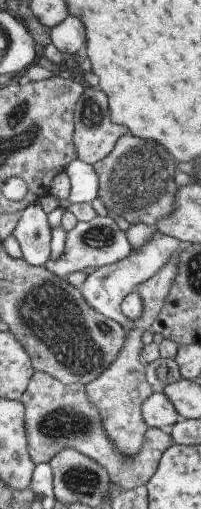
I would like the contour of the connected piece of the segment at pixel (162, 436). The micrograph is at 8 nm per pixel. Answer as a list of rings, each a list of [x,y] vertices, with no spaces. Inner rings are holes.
[[[41,371],[31,375],[20,401],[24,408],[27,452],[34,465],[47,463],[60,448],[74,448],[98,462],[107,471],[111,484],[119,485],[125,491],[147,484],[163,452],[174,444],[167,429],[148,427],[140,451],[134,457],[124,457],[109,442],[96,408],[86,397],[84,385],[64,385]]]

